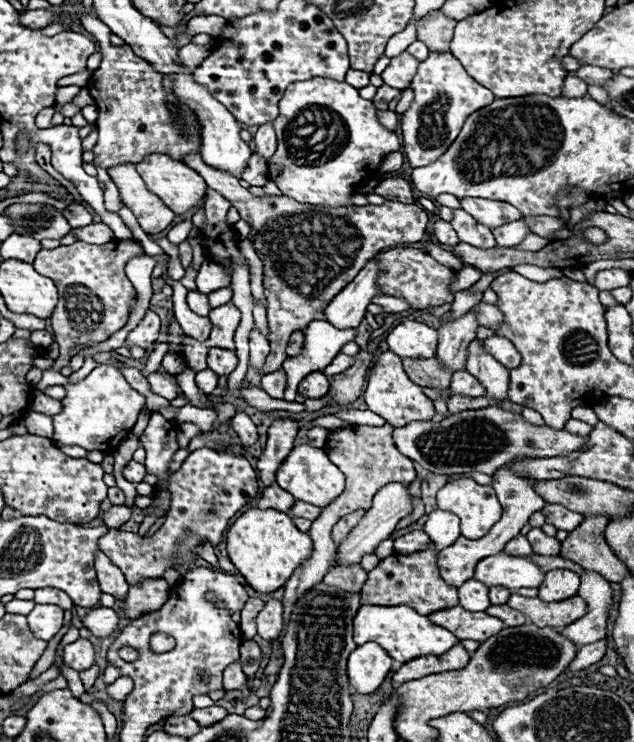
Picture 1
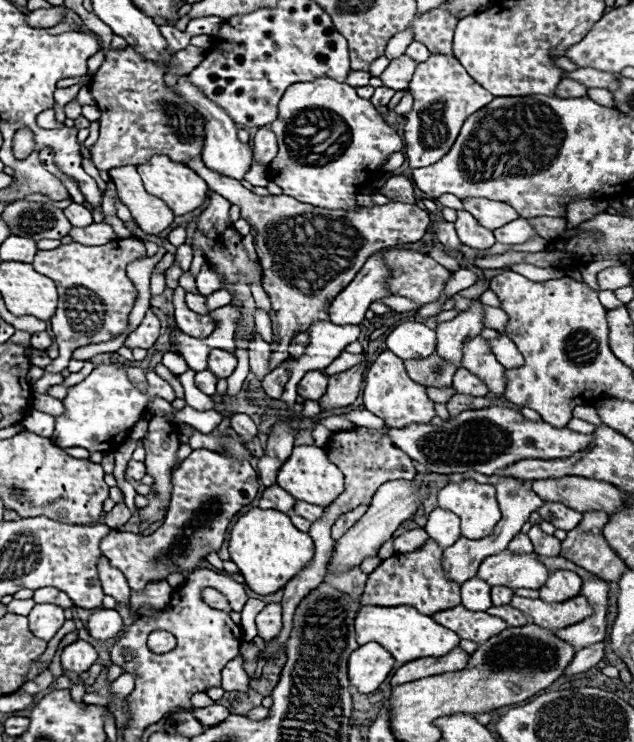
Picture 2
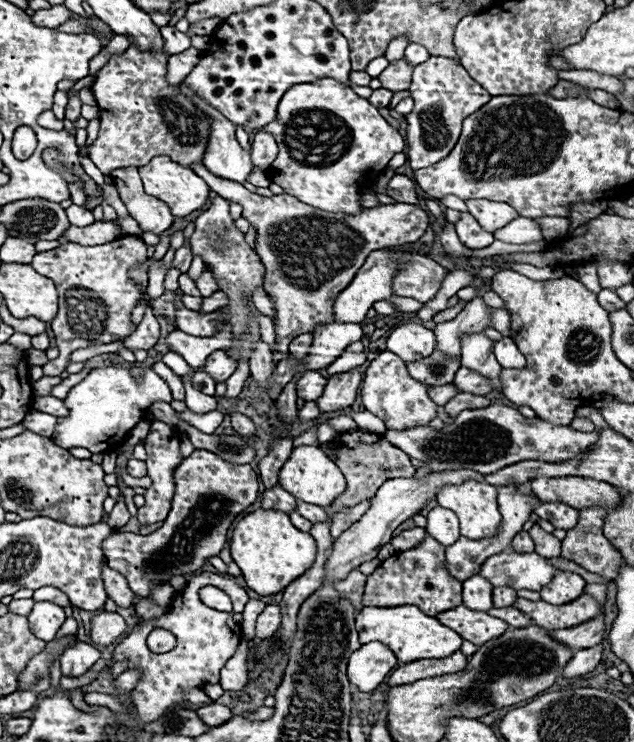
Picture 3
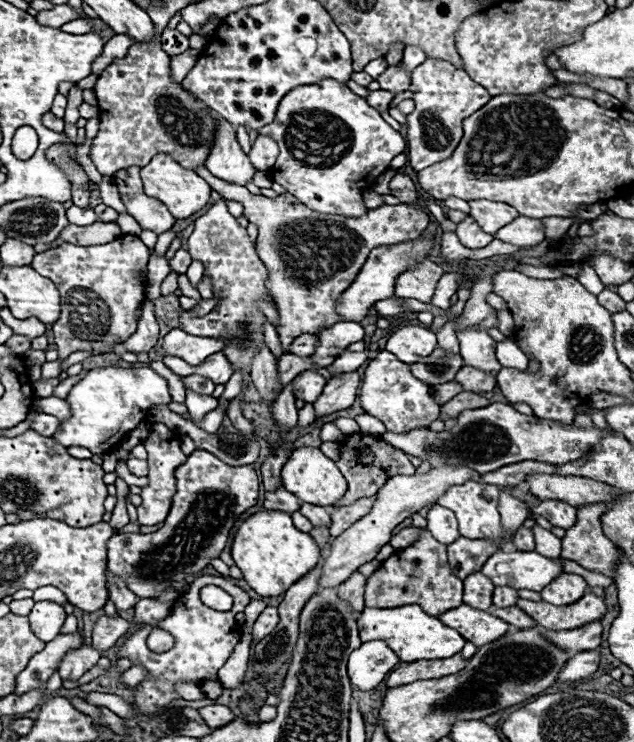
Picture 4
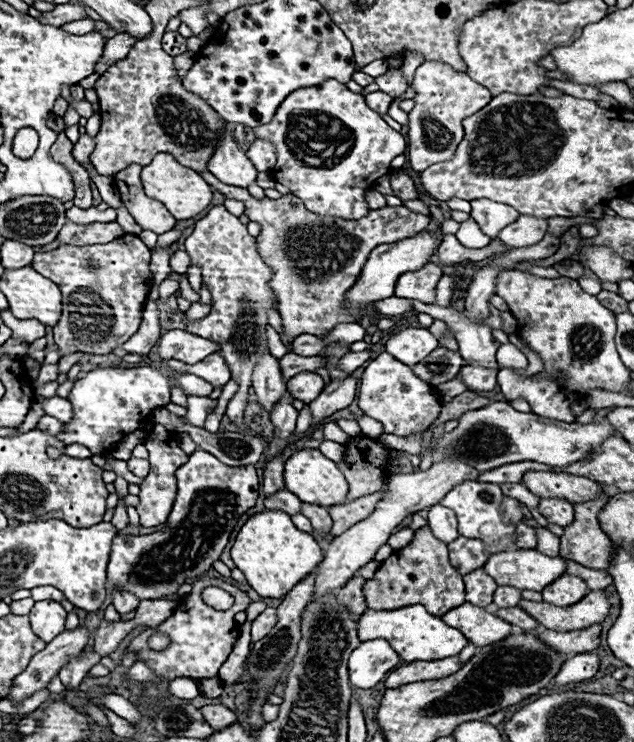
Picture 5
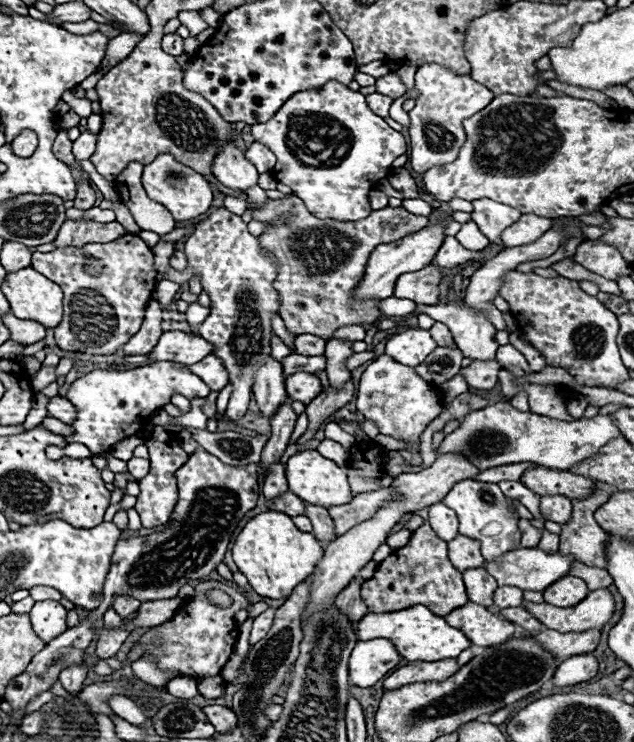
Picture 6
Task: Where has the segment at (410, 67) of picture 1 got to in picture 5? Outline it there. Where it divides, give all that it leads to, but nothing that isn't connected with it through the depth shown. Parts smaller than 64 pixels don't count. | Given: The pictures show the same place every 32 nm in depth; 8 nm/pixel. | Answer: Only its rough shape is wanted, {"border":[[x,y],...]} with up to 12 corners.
{"border":[[388,68],[376,78],[382,92],[400,96],[408,82],[400,68]]}

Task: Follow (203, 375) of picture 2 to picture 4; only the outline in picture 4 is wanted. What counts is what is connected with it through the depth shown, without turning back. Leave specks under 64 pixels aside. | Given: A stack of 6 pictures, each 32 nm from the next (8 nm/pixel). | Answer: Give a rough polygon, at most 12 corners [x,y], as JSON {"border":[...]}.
{"border":[[200,374],[184,376],[186,388],[212,394],[214,384]]}

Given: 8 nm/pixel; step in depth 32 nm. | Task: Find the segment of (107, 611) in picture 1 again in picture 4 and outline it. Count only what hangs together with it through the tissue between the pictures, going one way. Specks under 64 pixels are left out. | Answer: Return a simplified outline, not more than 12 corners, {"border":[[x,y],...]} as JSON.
{"border":[[100,616],[92,628],[92,646],[112,648],[128,632],[120,616]]}

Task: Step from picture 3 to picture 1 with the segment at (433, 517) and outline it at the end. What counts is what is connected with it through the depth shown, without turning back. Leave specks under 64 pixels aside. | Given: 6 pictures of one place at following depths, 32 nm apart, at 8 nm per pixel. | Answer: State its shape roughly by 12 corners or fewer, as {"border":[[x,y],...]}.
{"border":[[450,512],[428,514],[424,532],[438,550],[460,536],[460,520]]}

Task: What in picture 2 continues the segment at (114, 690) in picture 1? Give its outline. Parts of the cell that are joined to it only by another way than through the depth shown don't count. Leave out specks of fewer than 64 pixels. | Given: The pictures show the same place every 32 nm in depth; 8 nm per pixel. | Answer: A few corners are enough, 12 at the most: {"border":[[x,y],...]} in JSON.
{"border":[[122,674],[110,684],[114,698],[126,698],[134,690],[134,676]]}

